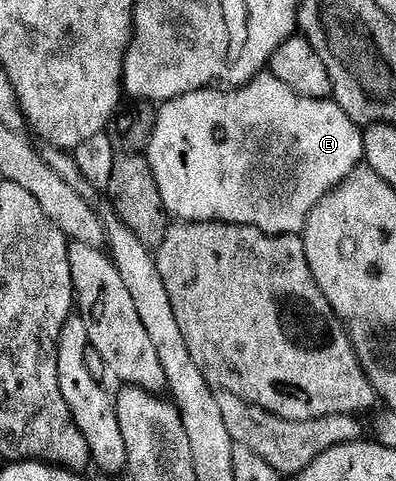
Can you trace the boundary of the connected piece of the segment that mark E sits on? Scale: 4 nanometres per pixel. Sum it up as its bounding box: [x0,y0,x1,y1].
[147,71,365,237]

